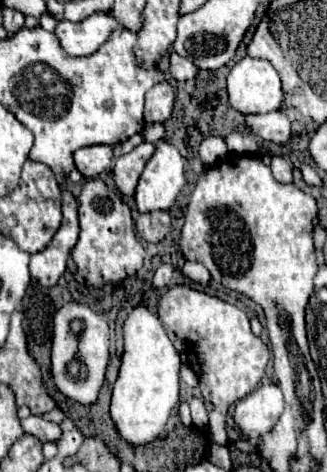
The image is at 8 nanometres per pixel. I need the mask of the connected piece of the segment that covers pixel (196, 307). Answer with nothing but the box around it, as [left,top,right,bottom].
[158,285,270,445]

